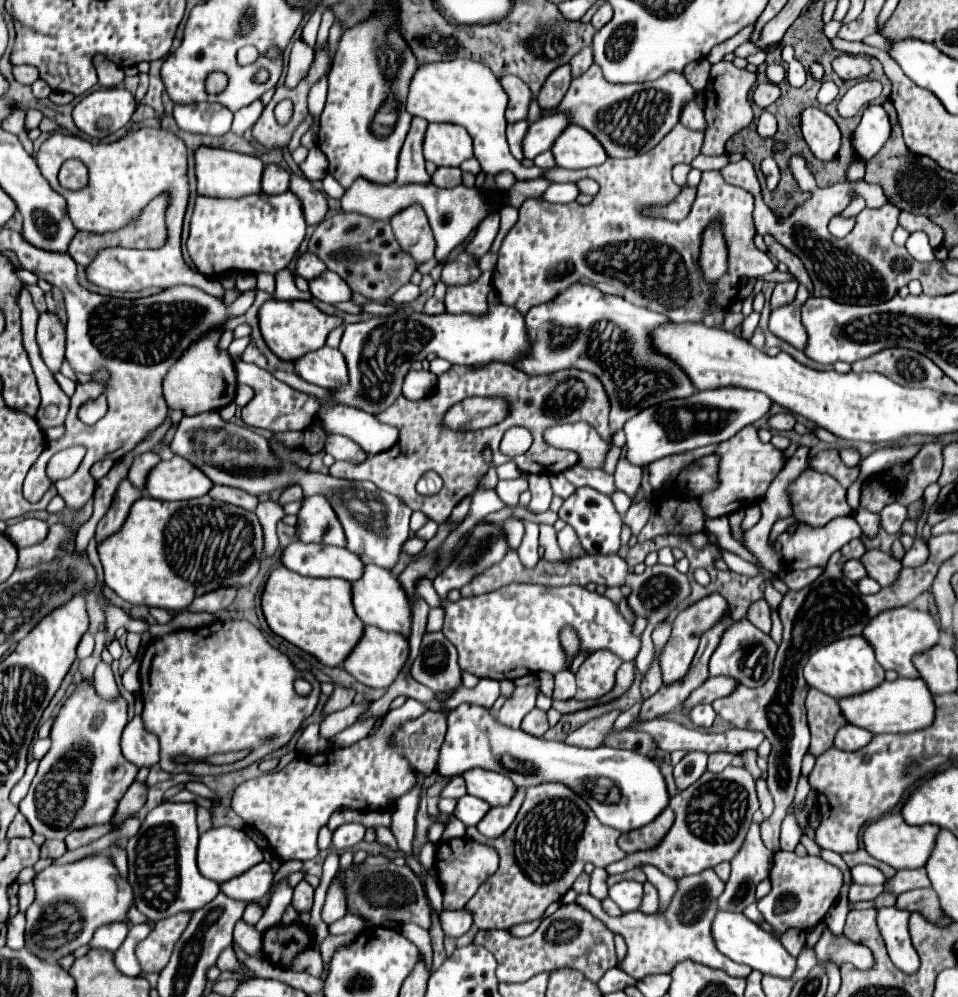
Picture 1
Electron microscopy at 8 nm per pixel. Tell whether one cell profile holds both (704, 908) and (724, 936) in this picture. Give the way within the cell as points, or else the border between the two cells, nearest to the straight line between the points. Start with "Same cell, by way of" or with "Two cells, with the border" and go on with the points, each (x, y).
Two cells, with the border (720, 909), (716, 913), (714, 924), (712, 925), (712, 935), (715, 939), (716, 947), (728, 959), (747, 965), (752, 970)

